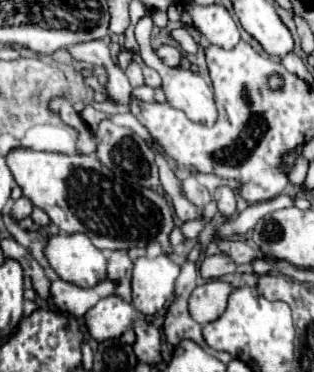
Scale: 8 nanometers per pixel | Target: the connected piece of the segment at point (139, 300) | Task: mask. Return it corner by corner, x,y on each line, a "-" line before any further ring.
167,255
139,257
133,267
133,307
143,315
155,315
173,295
181,265

